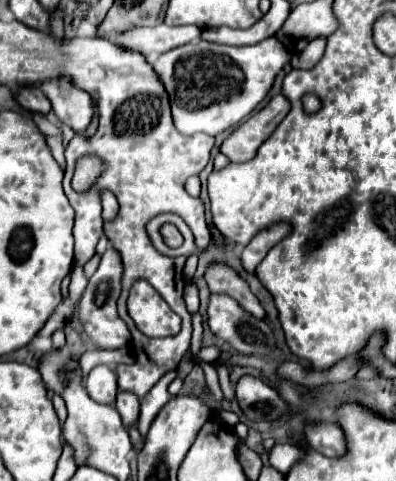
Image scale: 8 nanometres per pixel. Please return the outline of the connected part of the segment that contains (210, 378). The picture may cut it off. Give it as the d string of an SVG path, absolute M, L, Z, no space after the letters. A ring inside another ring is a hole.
M198 362L198 364L204 371L206 385L211 390L214 399L217 402L220 402L224 398L224 395L219 384L216 369L211 364L206 362Z

